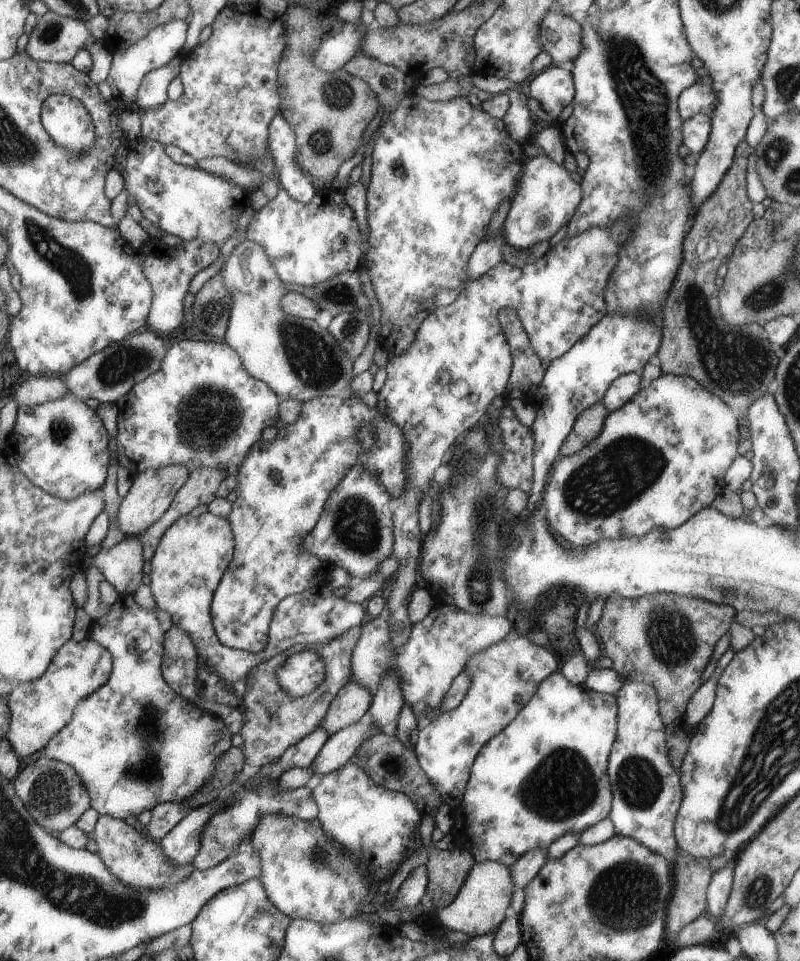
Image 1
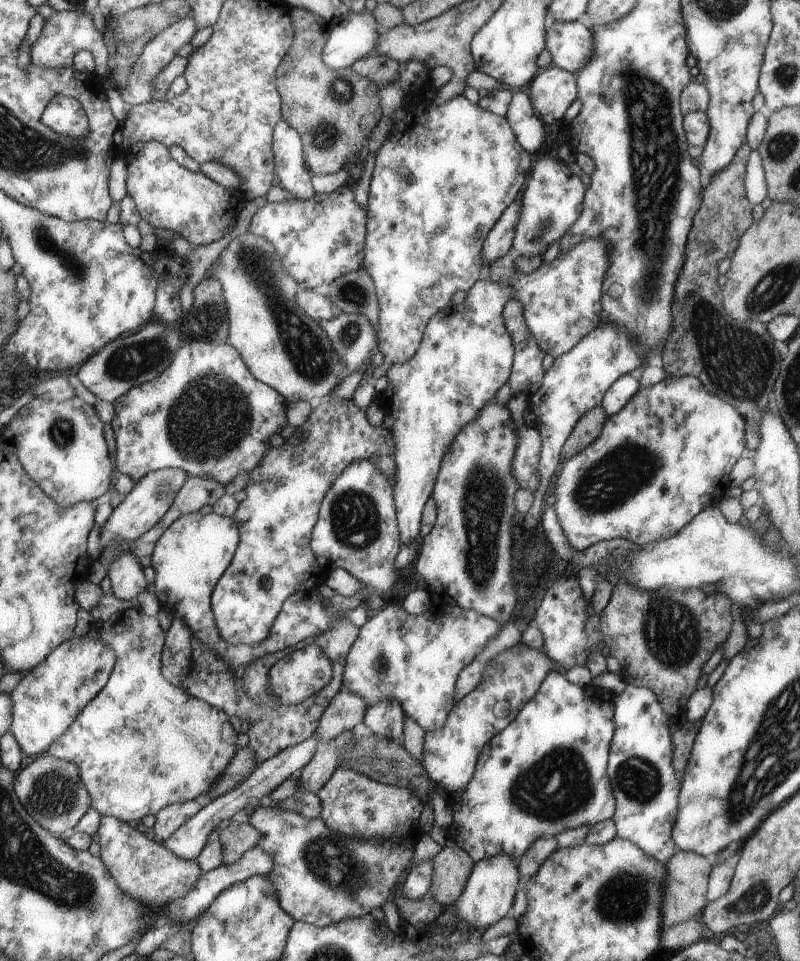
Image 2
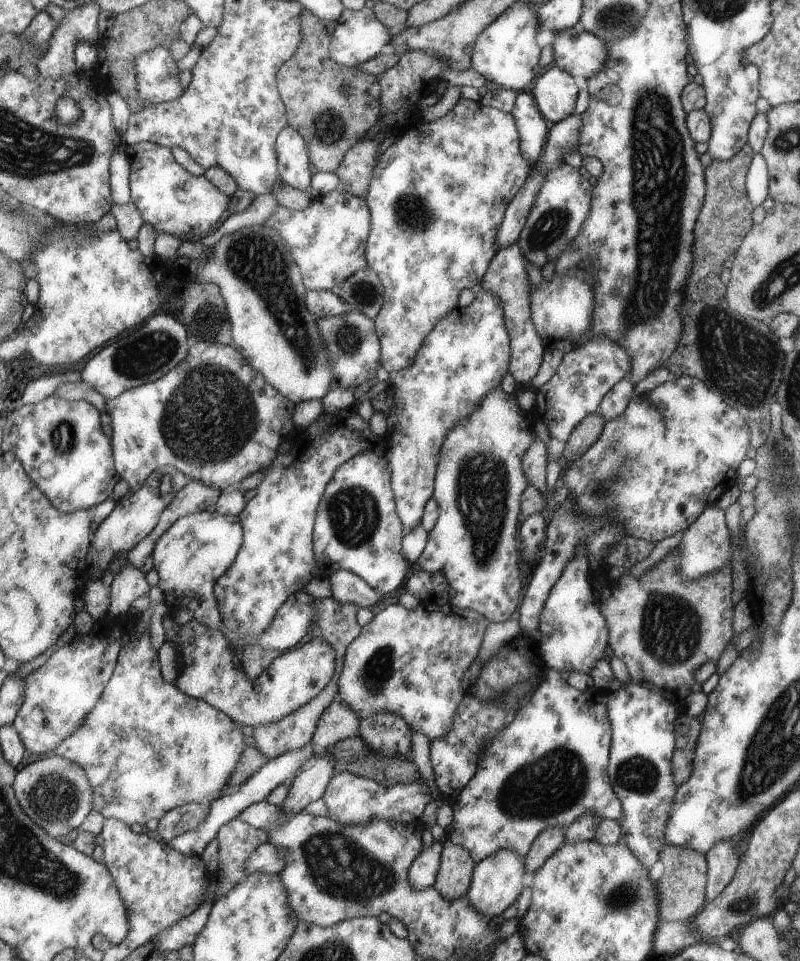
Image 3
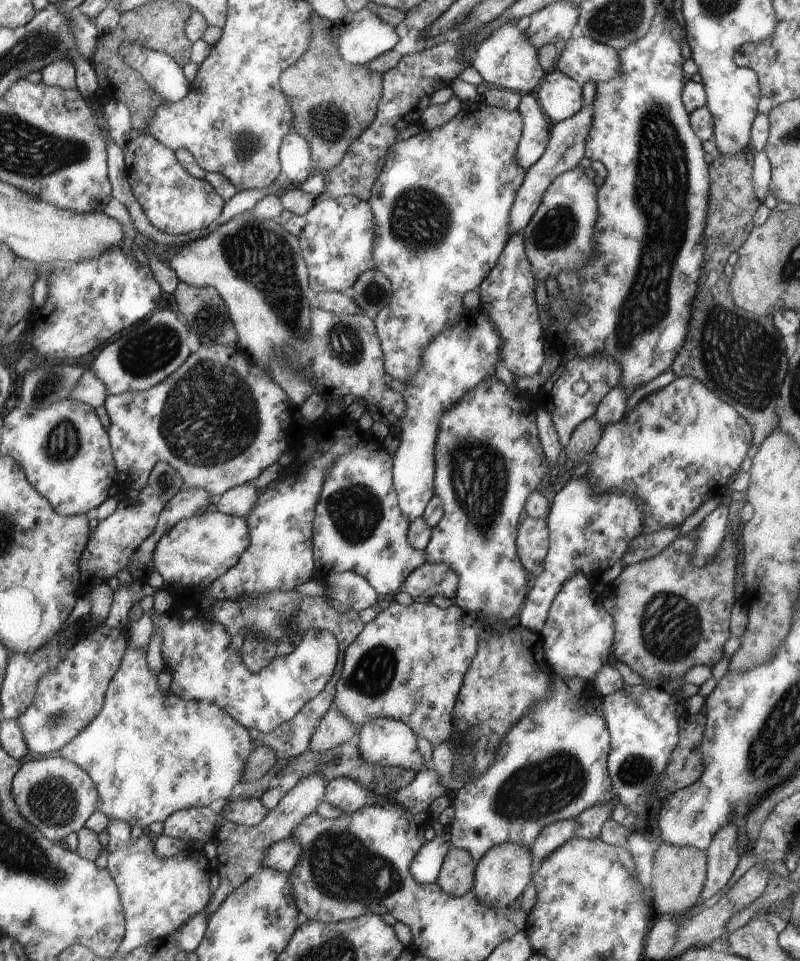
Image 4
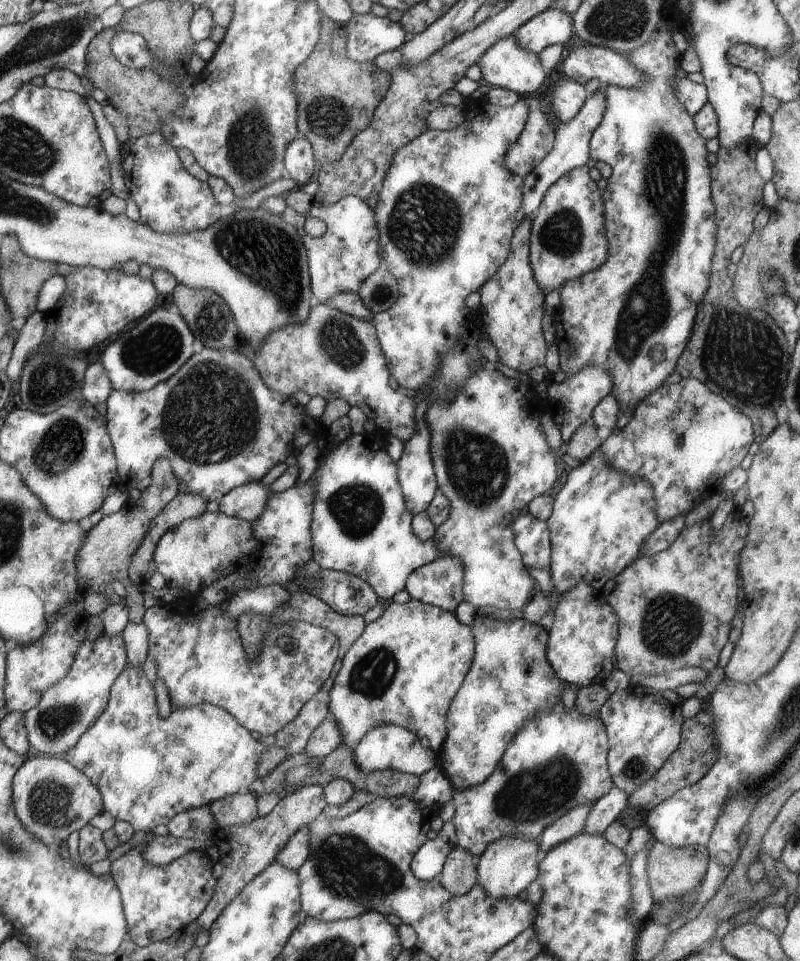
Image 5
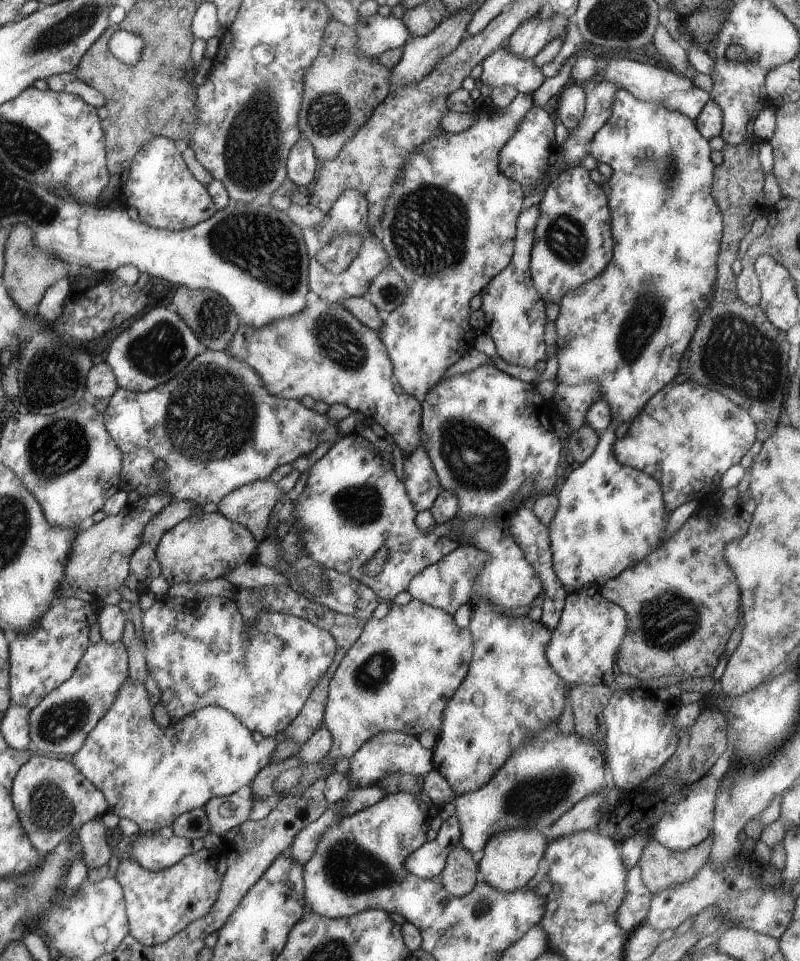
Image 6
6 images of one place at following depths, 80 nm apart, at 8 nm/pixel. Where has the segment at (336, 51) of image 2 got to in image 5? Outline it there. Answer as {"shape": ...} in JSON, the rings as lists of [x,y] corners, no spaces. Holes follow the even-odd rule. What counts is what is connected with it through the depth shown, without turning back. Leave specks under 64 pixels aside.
{"shape":[[[370,12],[365,15],[355,14],[351,22],[345,25],[347,30],[348,56],[363,63],[373,61],[379,54],[400,48],[406,42],[406,31],[399,21],[390,17],[378,17]]]}

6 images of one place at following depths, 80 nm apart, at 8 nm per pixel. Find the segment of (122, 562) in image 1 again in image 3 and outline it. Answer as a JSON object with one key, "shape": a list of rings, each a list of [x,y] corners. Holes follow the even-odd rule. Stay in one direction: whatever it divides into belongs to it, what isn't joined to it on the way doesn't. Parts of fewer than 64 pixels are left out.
{"shape":[[[126,564],[116,575],[110,587],[109,618],[126,617],[130,603],[140,596],[149,594],[151,587],[141,570],[138,570],[134,565]]]}

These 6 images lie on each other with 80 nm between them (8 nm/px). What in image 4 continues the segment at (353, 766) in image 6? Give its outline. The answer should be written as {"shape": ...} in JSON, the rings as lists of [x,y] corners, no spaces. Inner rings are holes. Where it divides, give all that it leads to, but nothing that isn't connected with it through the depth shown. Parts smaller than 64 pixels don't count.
{"shape":[[[380,717],[379,719],[370,719],[364,724],[356,734],[355,742],[366,762],[384,767],[400,767],[418,774],[418,772],[427,767],[422,754],[416,747],[416,740],[418,740],[417,734],[407,724]]]}

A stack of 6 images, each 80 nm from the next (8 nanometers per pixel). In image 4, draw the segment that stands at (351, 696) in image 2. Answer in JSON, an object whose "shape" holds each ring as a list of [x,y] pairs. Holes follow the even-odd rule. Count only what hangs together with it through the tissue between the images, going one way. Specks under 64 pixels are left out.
{"shape":[[[334,706],[323,716],[311,736],[309,749],[323,753],[346,741],[355,741],[358,729]]]}

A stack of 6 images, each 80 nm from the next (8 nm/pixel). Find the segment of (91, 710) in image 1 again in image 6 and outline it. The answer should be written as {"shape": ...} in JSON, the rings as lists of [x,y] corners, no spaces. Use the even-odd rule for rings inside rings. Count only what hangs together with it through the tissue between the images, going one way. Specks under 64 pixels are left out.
{"shape":[[[128,678],[120,687],[111,710],[87,736],[88,744],[84,743],[71,759],[72,764],[104,793],[110,802],[110,810],[116,816],[134,821],[140,827],[141,834],[158,834],[161,828],[173,826],[180,815],[204,807],[216,797],[236,793],[242,786],[252,785],[255,776],[272,763],[277,747],[274,737],[264,737],[256,742],[248,730],[243,721],[218,705],[198,709],[166,728],[157,726],[152,720],[152,706],[146,688]]]}

